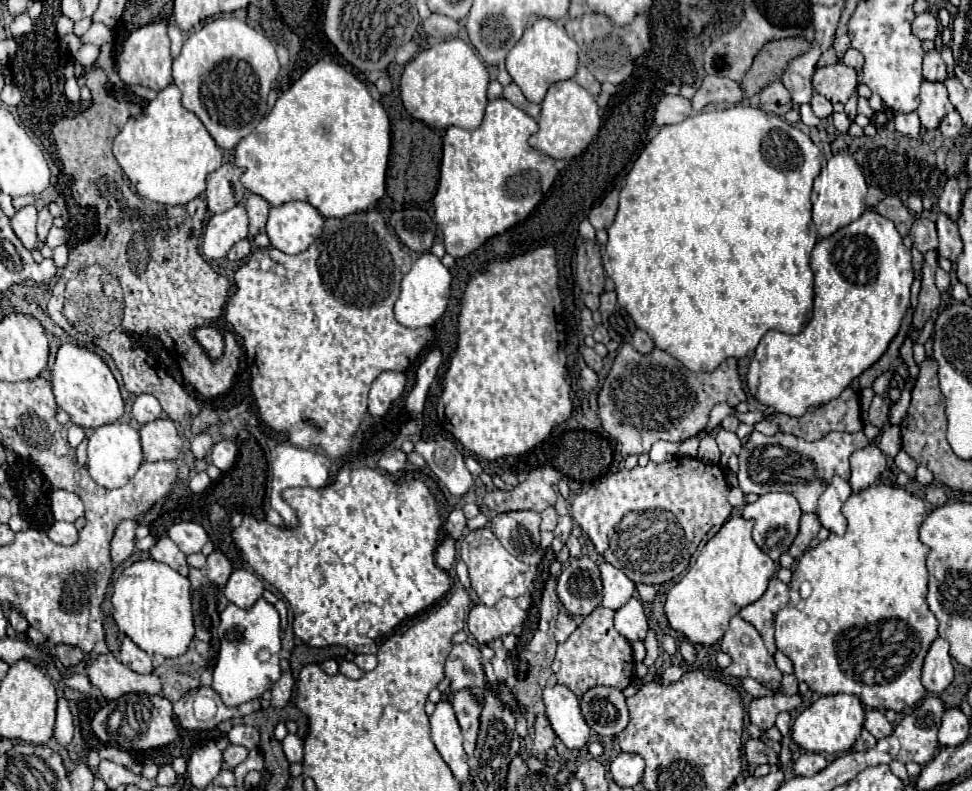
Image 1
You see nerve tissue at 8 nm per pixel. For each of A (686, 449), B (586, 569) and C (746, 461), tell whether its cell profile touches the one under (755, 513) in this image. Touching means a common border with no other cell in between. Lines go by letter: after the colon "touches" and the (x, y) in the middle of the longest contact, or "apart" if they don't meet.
A: apart
B: apart
C: touches (785, 492)

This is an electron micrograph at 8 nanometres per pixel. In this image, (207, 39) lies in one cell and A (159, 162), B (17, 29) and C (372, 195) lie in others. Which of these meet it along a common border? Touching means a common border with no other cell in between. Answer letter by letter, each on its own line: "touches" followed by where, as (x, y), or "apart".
A: touches (198, 118)
B: apart
C: touches (251, 130)

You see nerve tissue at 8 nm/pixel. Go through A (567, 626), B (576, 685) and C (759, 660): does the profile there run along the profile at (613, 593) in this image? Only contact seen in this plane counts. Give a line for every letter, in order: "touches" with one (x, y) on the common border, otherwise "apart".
A: apart
B: touches (607, 607)
C: apart

